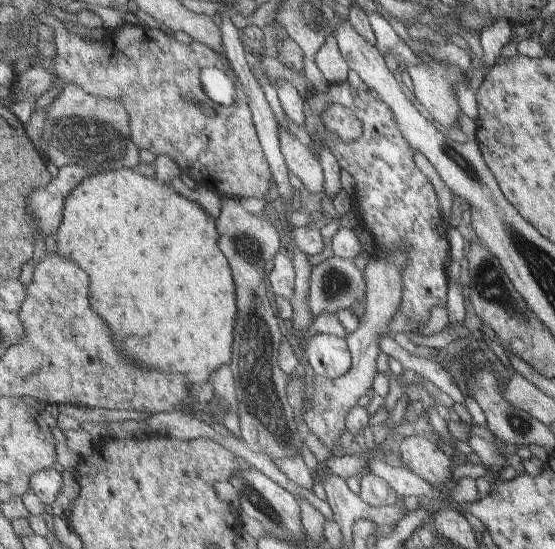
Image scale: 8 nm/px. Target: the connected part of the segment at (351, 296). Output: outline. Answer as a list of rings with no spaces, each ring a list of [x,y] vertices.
[[[333,256],[314,265],[311,276],[308,304],[315,317],[325,311],[334,315],[338,310],[351,308],[357,301],[364,300],[363,274],[356,270],[352,260]]]

